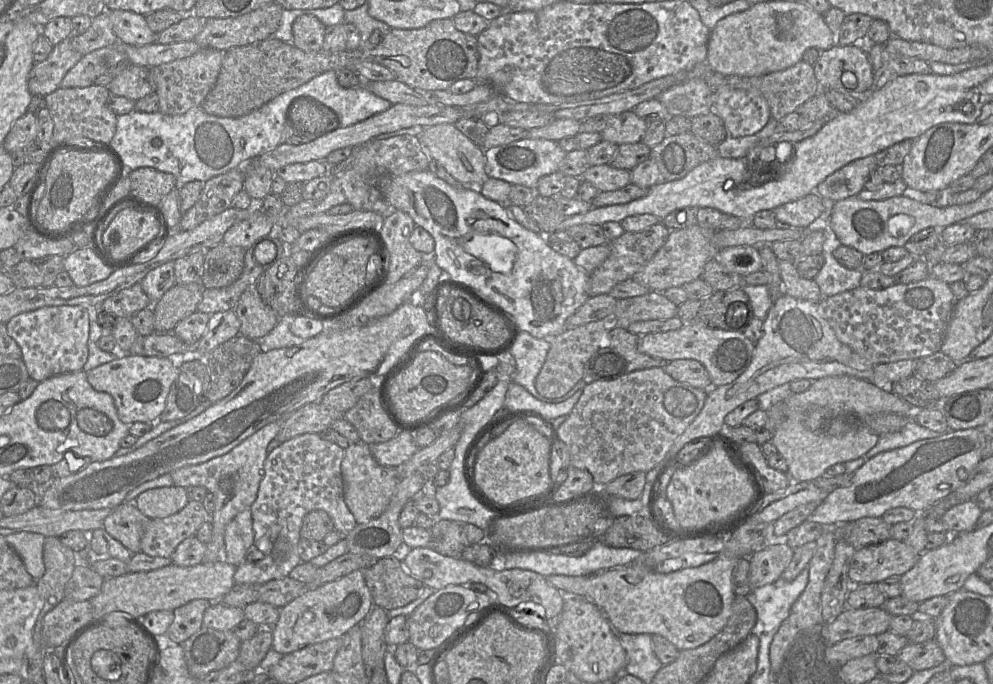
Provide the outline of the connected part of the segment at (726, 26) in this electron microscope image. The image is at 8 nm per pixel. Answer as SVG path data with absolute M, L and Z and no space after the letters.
M759 2L716 24L708 39L707 63L712 70L723 75L761 76L795 65L809 48L824 51L834 45L835 34L827 26L823 15L805 2Z

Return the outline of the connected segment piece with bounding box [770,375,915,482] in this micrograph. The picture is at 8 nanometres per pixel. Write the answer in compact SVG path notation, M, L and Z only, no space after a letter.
M841 375L812 381L804 392L790 394L785 400L786 419L771 435L770 442L787 464L786 474L793 482L812 482L821 477L832 465L845 463L864 456L875 446L879 436L864 422L867 417L881 413L894 413L913 418L915 409L888 388L879 388L868 380Z

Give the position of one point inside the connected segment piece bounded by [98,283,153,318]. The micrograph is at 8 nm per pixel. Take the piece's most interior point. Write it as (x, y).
(127, 302)

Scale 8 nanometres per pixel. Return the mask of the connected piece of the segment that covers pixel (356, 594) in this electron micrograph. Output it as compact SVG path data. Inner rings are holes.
M356 570L315 589L307 589L280 609L279 618L272 626L272 649L286 655L313 644L340 638L353 626L362 624L373 606L364 570Z

